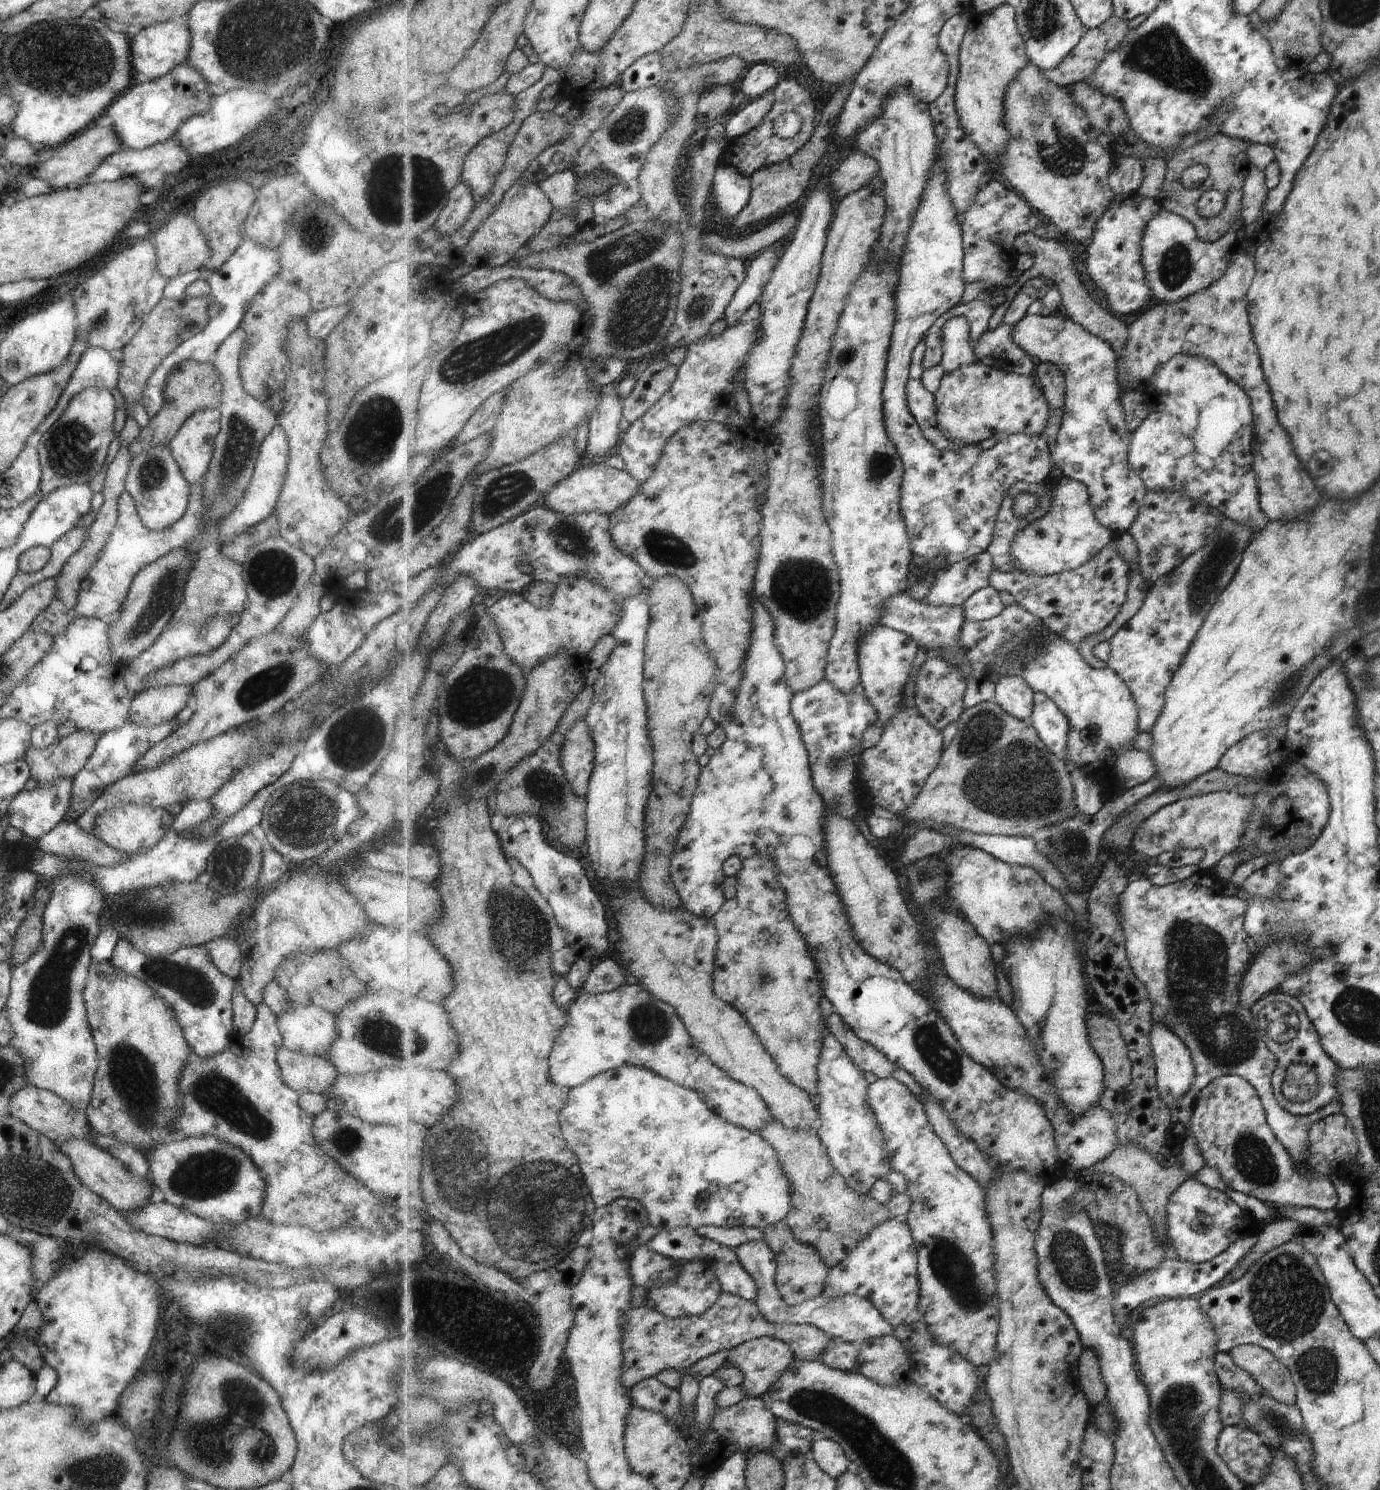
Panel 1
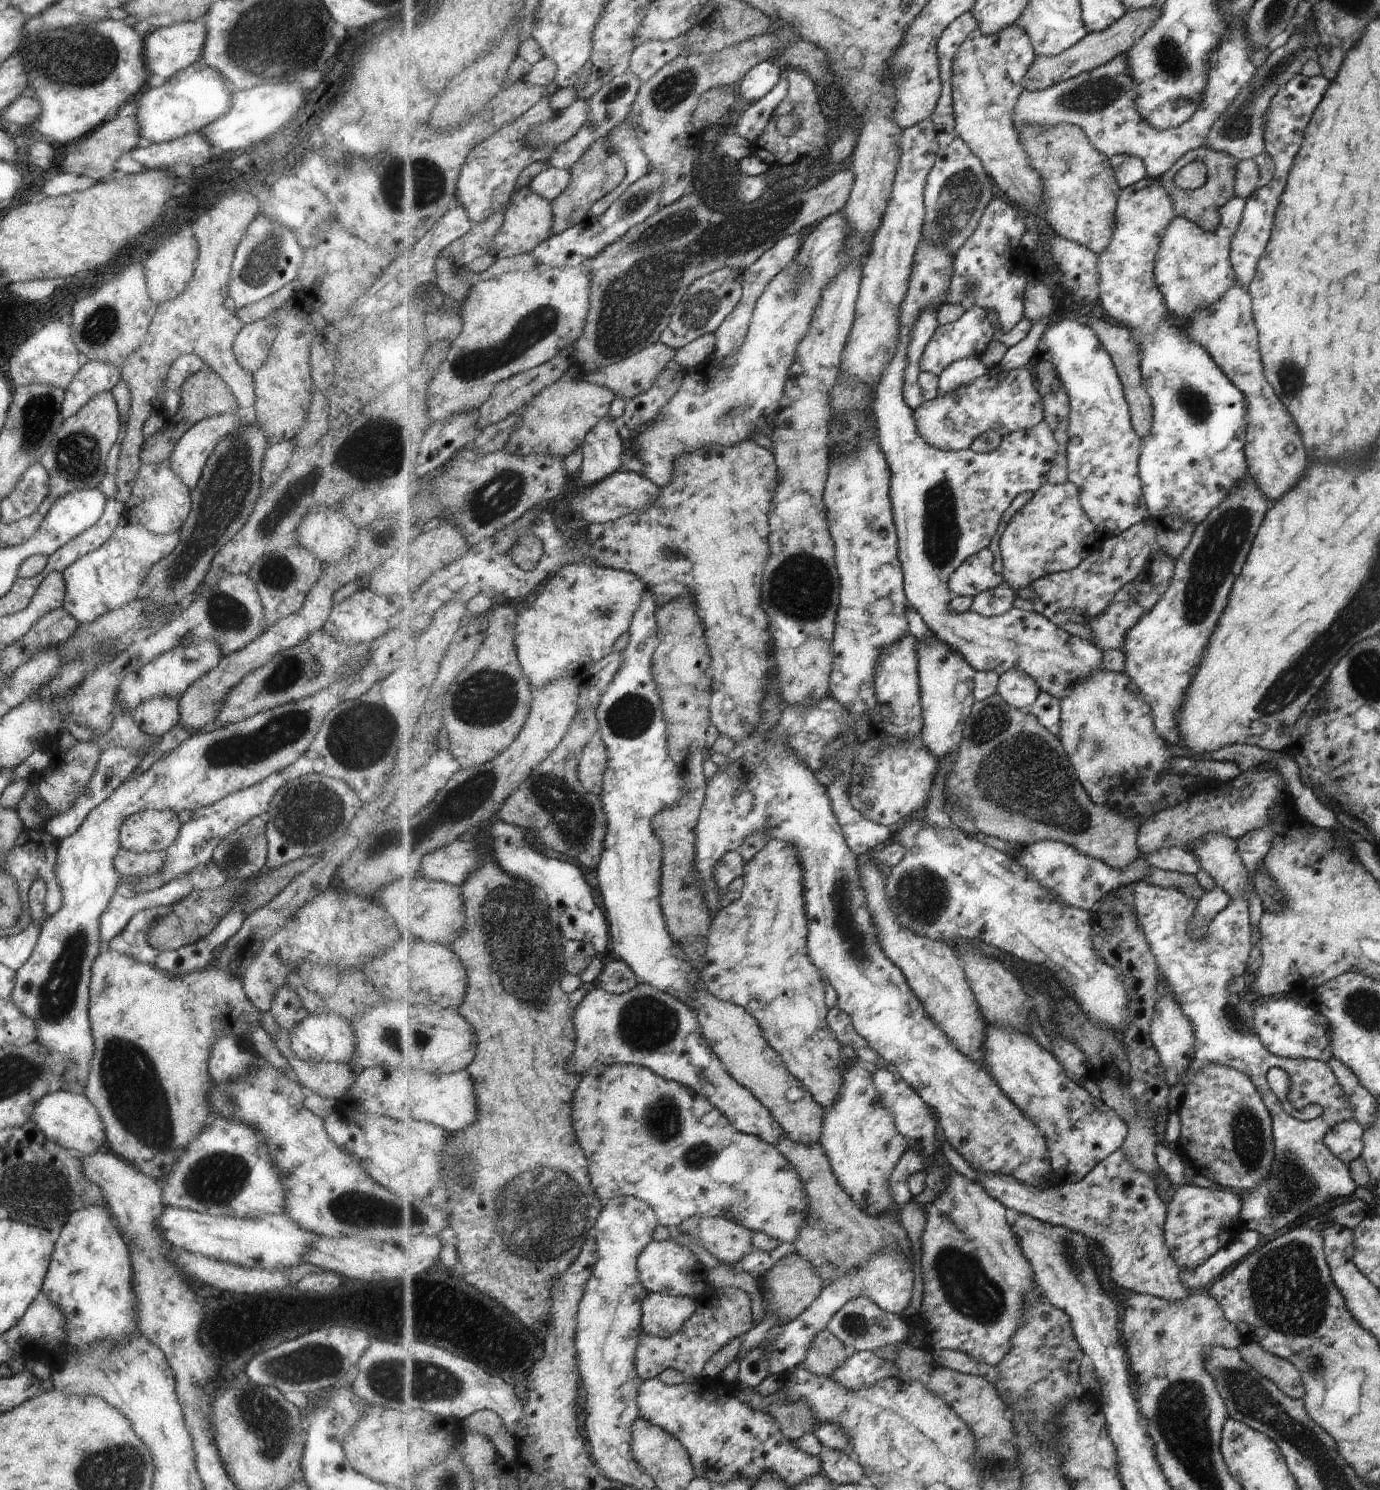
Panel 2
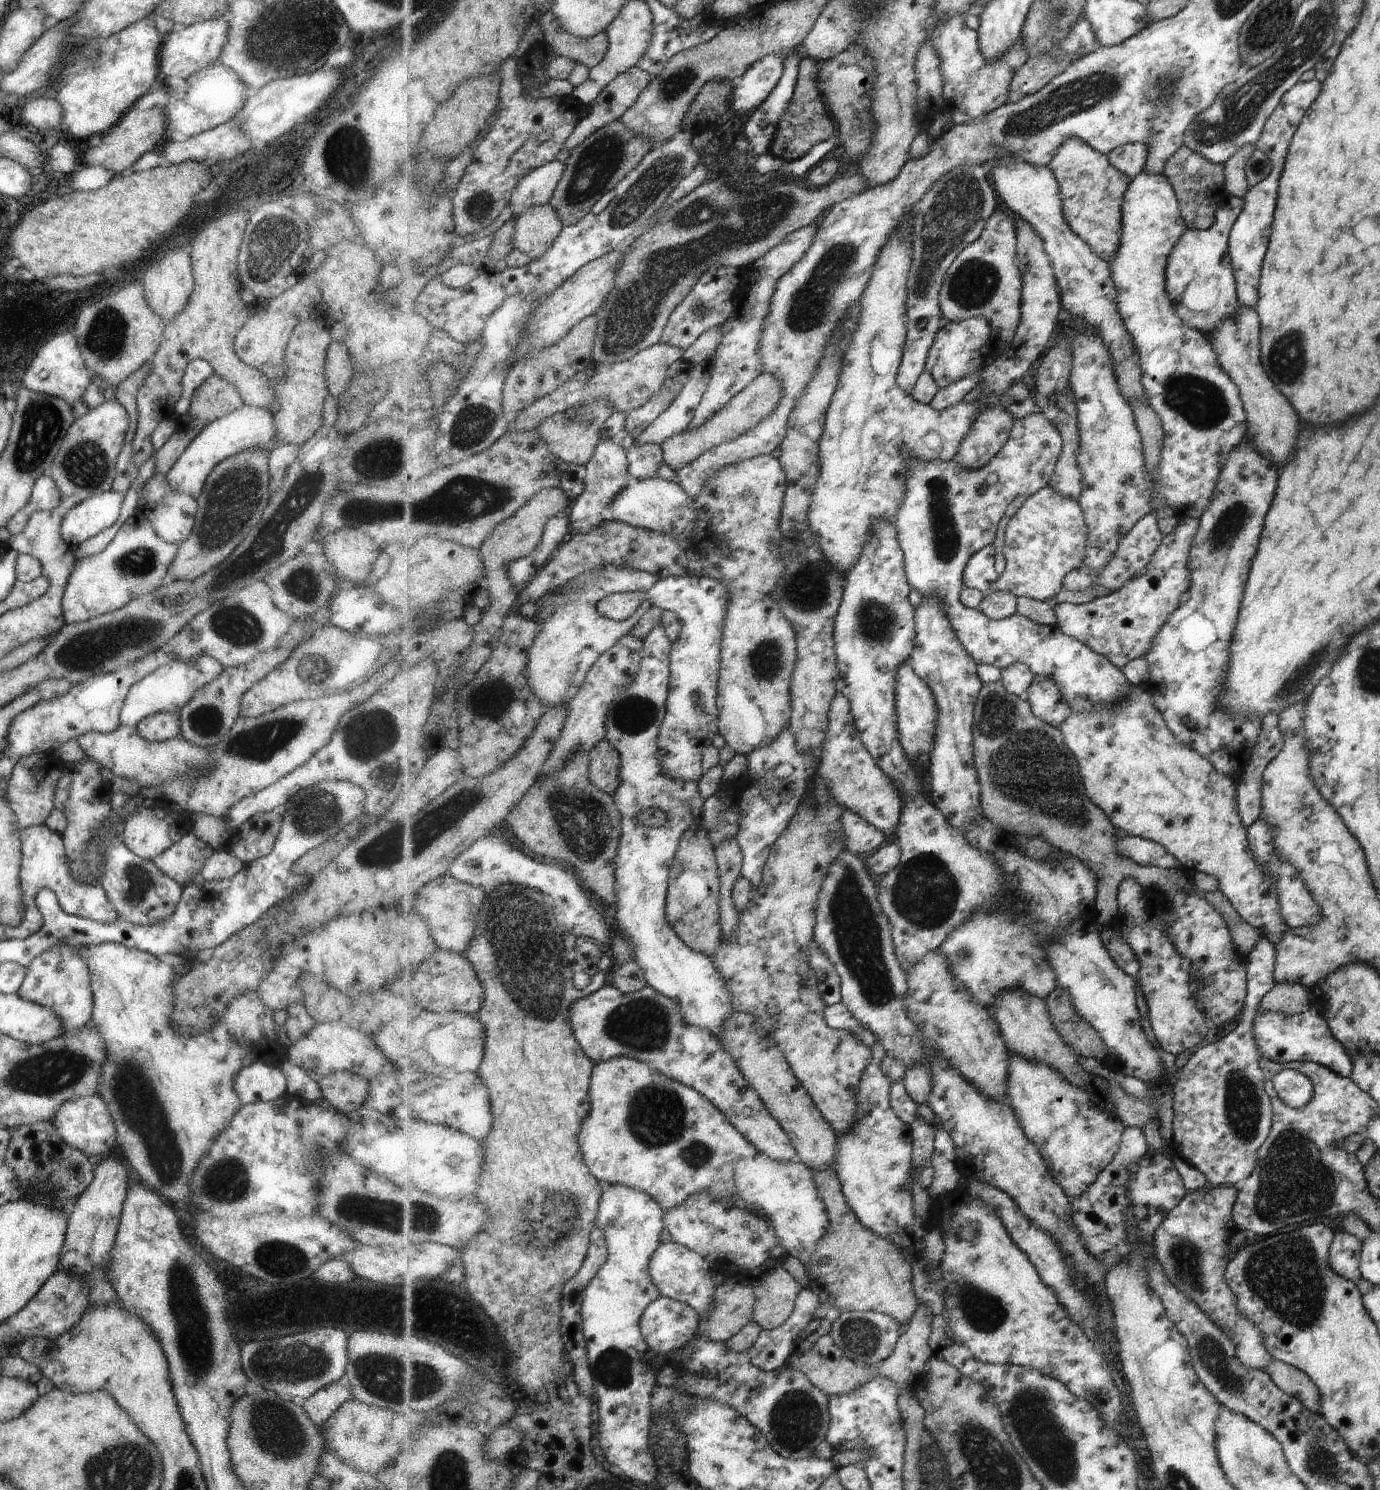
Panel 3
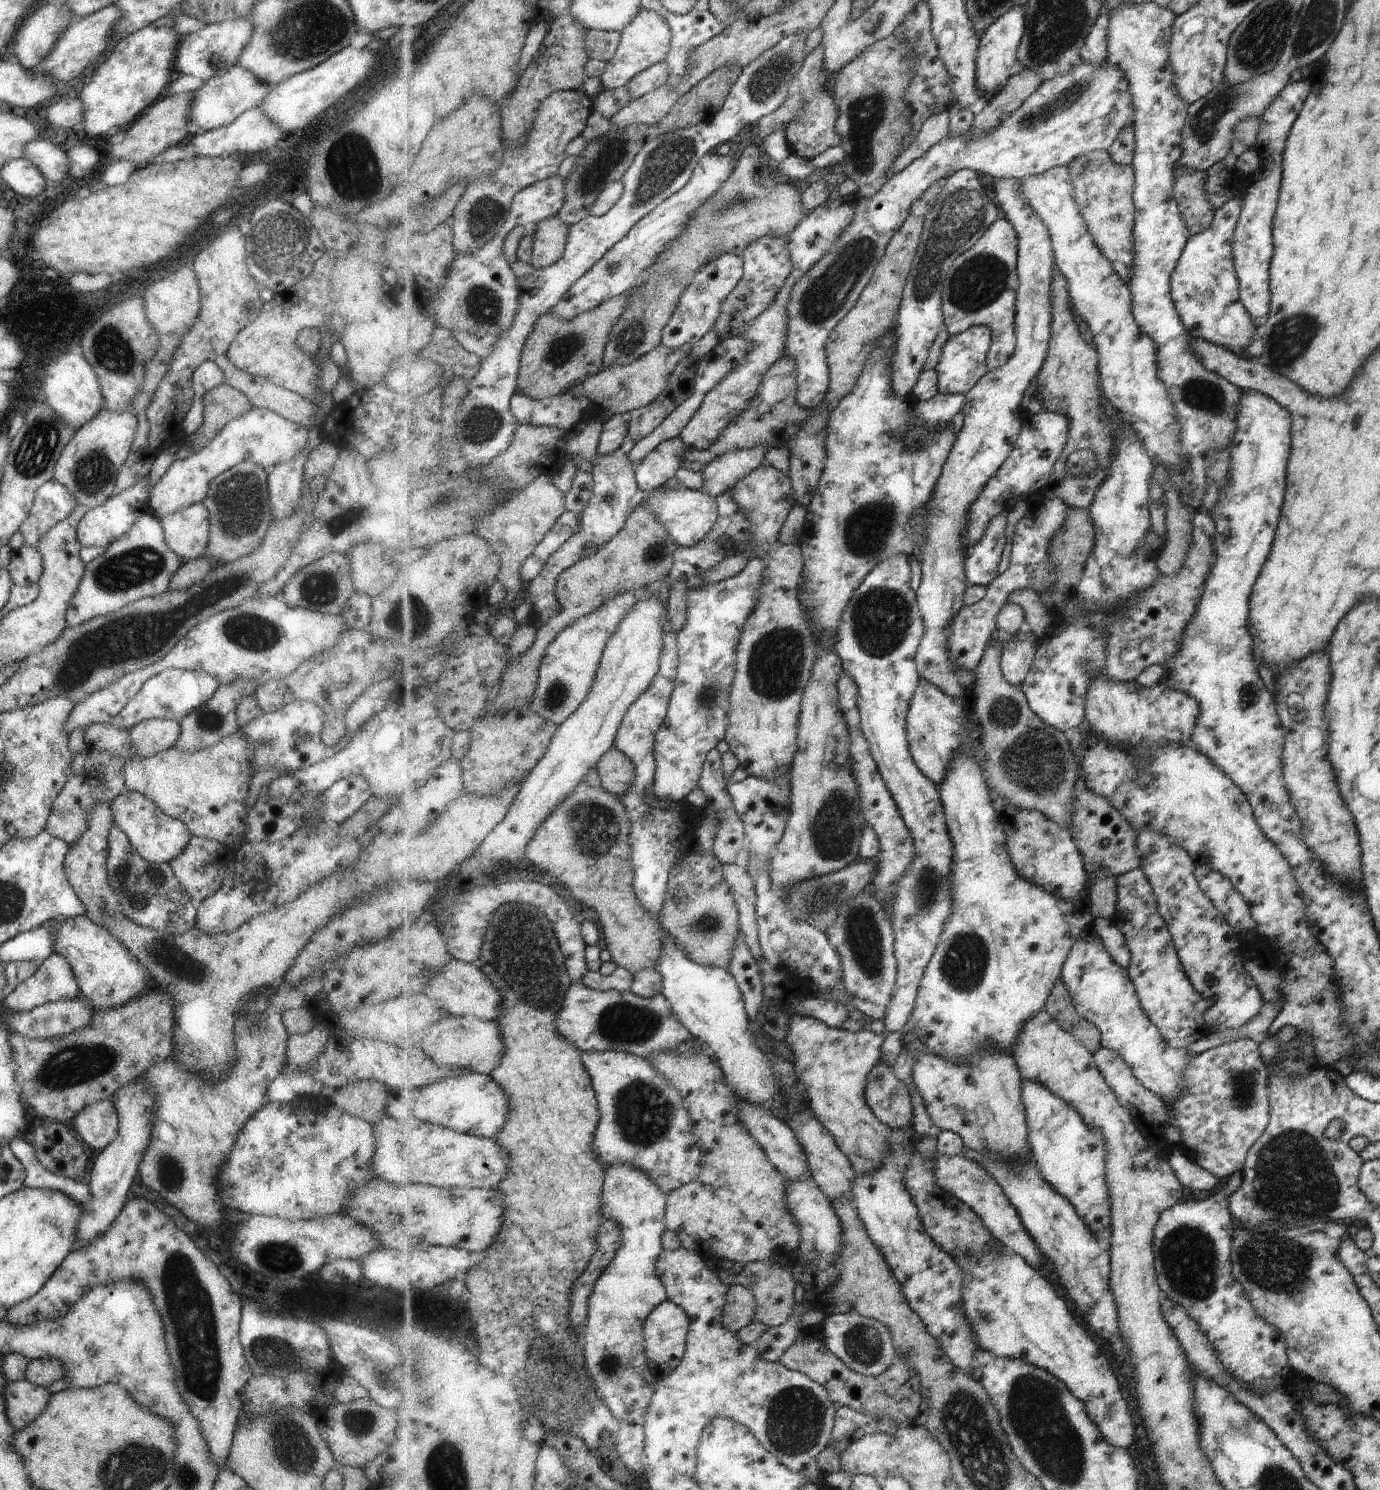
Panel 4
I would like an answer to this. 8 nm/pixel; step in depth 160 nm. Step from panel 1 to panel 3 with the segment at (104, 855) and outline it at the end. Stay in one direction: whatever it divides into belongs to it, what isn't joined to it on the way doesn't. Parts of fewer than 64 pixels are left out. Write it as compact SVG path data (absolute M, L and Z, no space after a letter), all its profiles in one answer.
M193 833L184 834L177 842L166 848L152 861L180 885L185 885L196 872L202 869L203 863L215 852L203 839Z

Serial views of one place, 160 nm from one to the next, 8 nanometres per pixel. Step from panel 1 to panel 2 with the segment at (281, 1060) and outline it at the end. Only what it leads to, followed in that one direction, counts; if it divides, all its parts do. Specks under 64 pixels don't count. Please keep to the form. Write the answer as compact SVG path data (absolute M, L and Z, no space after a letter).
M284 1029L277 1032L273 1042L289 1065L290 1077L303 1087L305 1092L335 1100L339 1096L343 1097L356 1078L357 1071L347 1063L307 1063L296 1058L289 1048L288 1032Z

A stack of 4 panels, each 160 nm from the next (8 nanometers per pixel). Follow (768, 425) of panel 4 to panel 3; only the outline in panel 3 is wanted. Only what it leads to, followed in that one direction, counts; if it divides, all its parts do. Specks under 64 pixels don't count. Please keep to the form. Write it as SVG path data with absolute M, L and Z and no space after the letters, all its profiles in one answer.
M765 373L759 379L753 381L744 391L741 391L735 399L731 400L727 407L722 408L708 423L703 427L699 427L696 431L679 433L678 435L668 438L661 446L664 450L664 462L673 470L677 471L696 461L699 457L705 454L705 451L711 451L712 448L719 447L727 441L734 441L741 435L748 433L752 428L755 428L759 423L763 423L768 419L780 406L780 400L784 392L782 382L772 373Z

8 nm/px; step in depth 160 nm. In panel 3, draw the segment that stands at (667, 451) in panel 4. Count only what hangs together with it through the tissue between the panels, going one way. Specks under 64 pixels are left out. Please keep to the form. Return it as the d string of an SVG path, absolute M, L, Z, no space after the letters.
M637 442L627 454L630 474L637 480L657 478L659 468L666 464L662 446L655 443L639 445Z

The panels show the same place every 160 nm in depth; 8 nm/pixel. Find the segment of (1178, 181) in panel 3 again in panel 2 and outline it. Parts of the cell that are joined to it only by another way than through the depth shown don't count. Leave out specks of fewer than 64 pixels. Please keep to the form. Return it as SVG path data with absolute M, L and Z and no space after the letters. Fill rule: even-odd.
M1207 146L1187 152L1169 172L1159 178L1161 186L1165 188L1165 192L1168 192L1169 198L1173 200L1176 216L1191 220L1193 224L1199 226L1205 232L1215 232L1220 226L1221 216L1219 209L1224 206L1225 202L1236 196L1235 192L1233 192L1233 184L1236 182L1237 164L1239 164L1239 161L1233 158L1233 156L1221 152L1213 152ZM1195 161L1201 162L1205 166L1205 184L1193 191L1181 190L1175 184L1175 176L1179 170Z

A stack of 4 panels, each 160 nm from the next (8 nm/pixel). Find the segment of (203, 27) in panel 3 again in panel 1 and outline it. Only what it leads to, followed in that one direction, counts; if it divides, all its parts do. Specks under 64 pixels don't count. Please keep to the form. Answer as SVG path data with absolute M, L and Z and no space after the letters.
M175 18L147 25L130 38L130 63L134 74L141 72L148 79L156 79L185 62L191 40L186 20L187 18Z

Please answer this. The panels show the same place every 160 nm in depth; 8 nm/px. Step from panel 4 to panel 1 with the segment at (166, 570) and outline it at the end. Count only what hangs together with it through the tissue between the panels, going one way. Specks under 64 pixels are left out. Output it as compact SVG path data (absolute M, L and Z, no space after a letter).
M276 422L260 444L246 493L241 500L238 500L234 509L215 525L205 525L202 520L202 478L190 486L190 499L183 516L167 528L158 531L145 528L141 524L133 506L133 499L124 490L118 496L118 515L104 547L98 552L93 564L86 570L85 576L79 583L76 603L73 607L77 616L100 619L106 614L119 610L137 572L170 550L187 547L192 552L199 552L211 544L219 545L220 550L237 533L252 524L259 523L274 510L275 501L285 478L287 463L288 442L284 430Z

